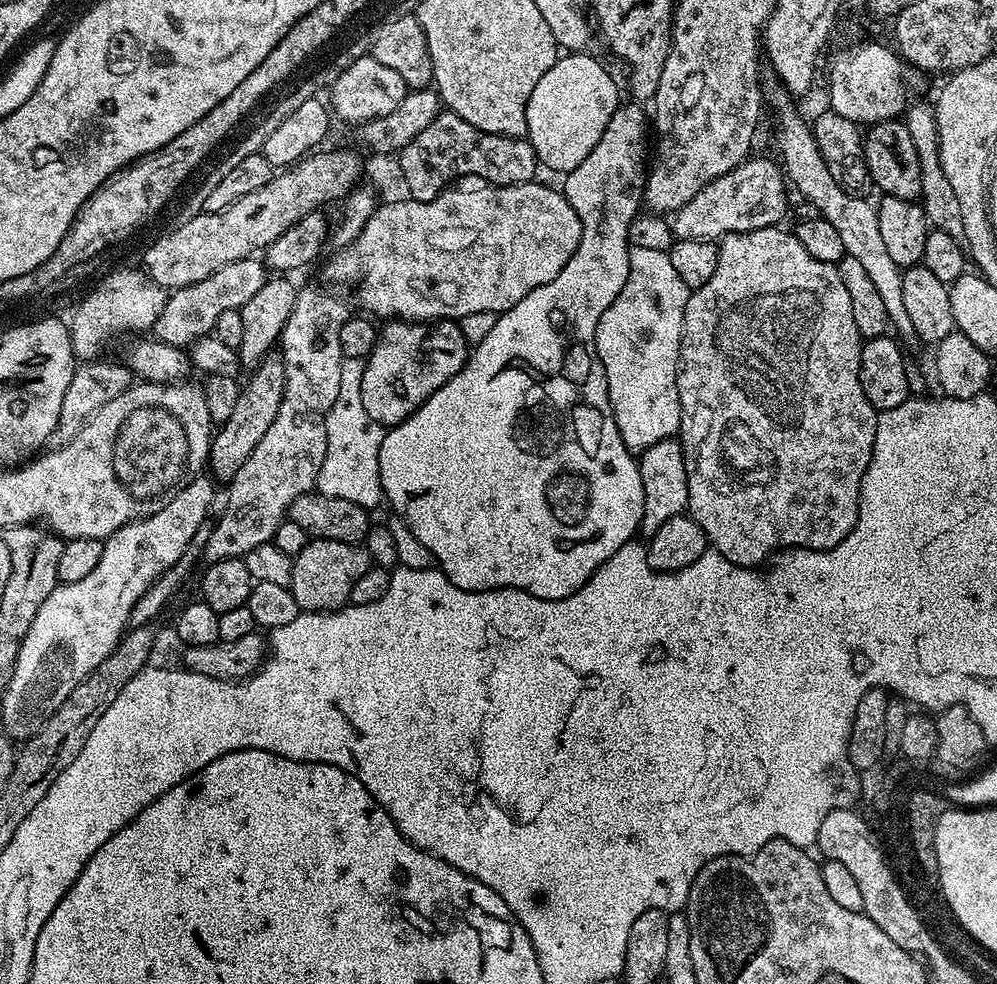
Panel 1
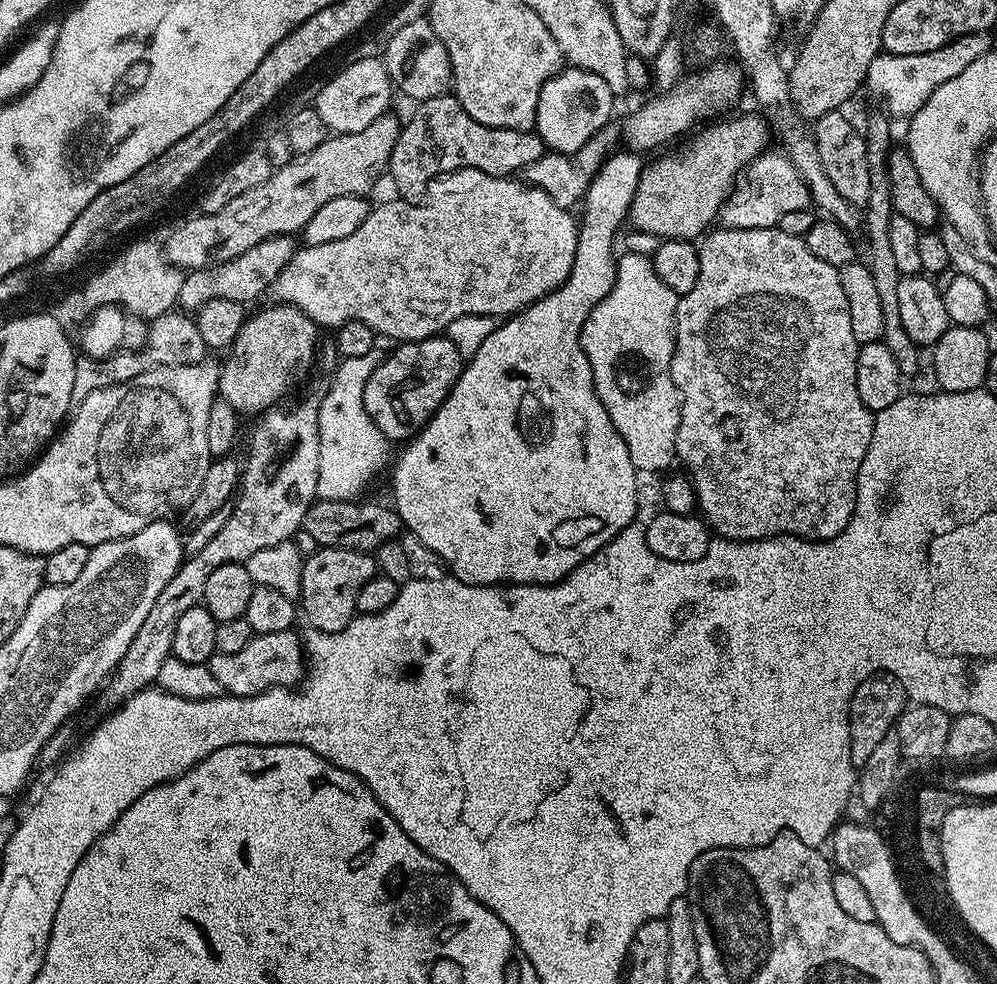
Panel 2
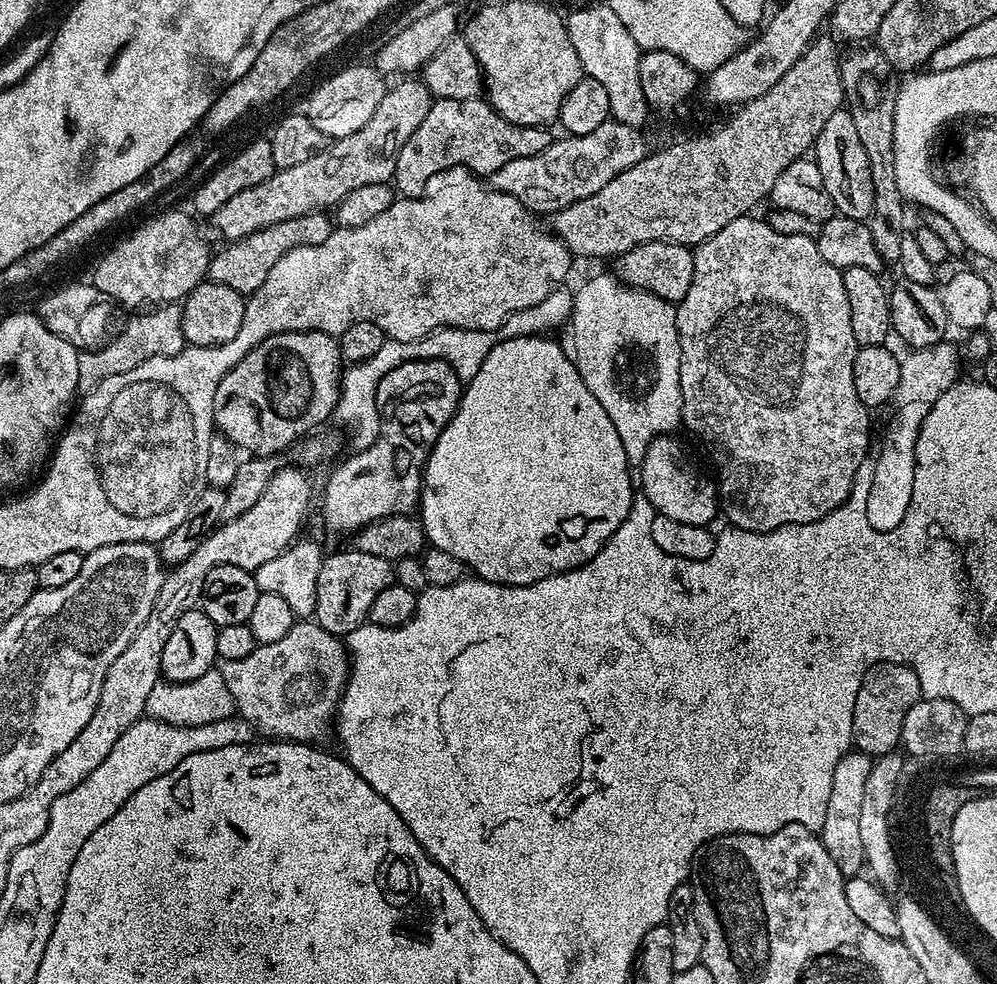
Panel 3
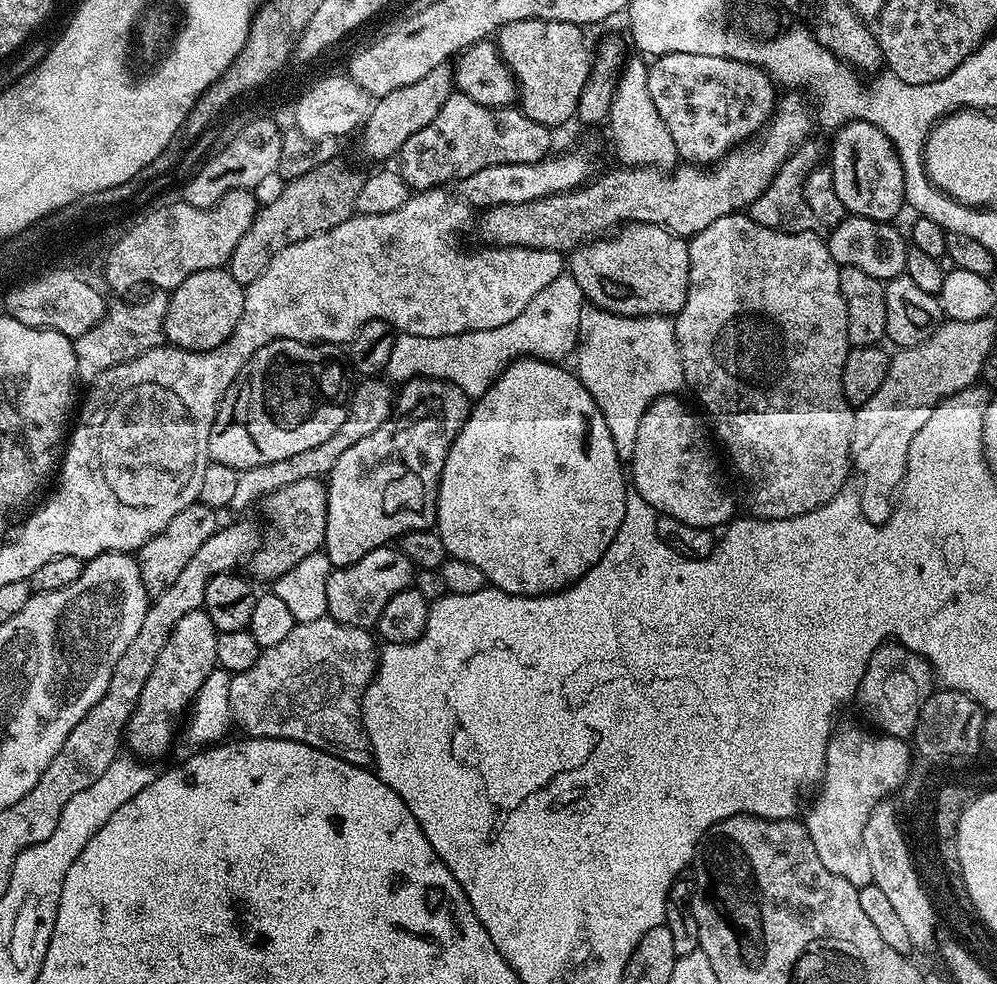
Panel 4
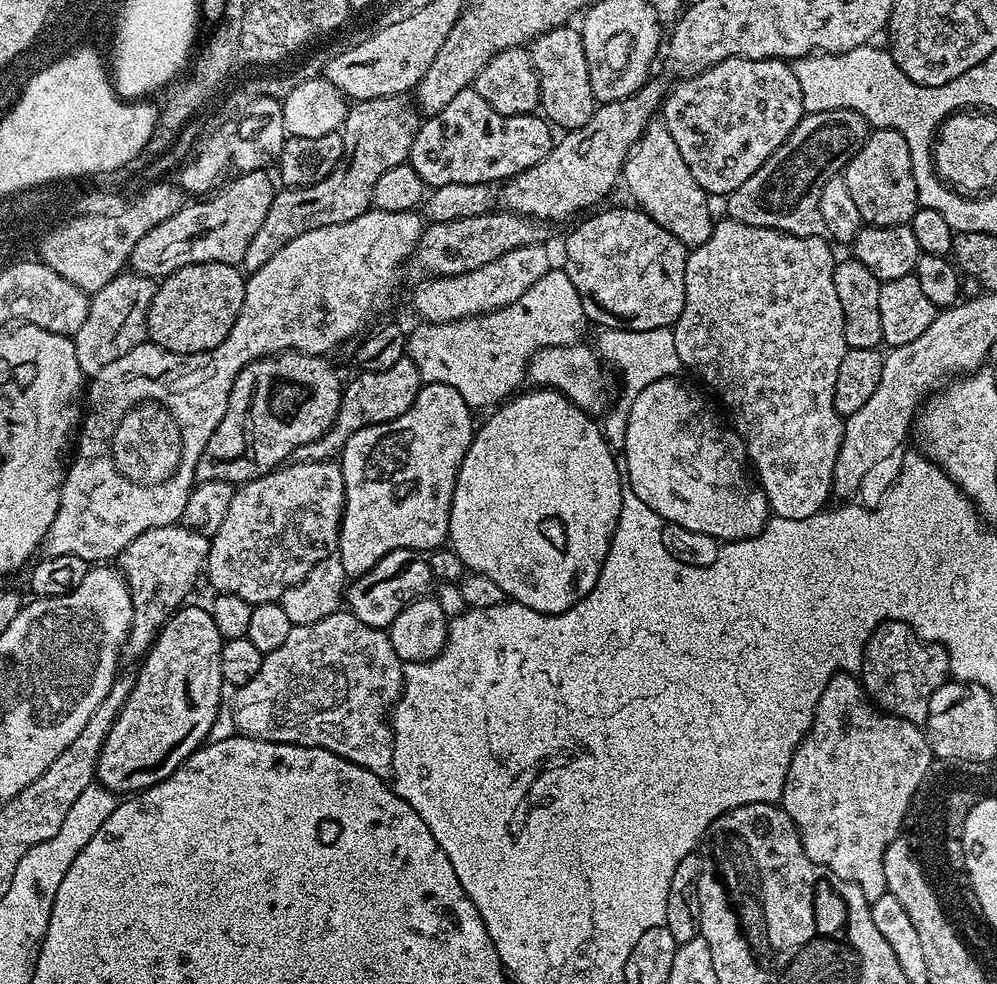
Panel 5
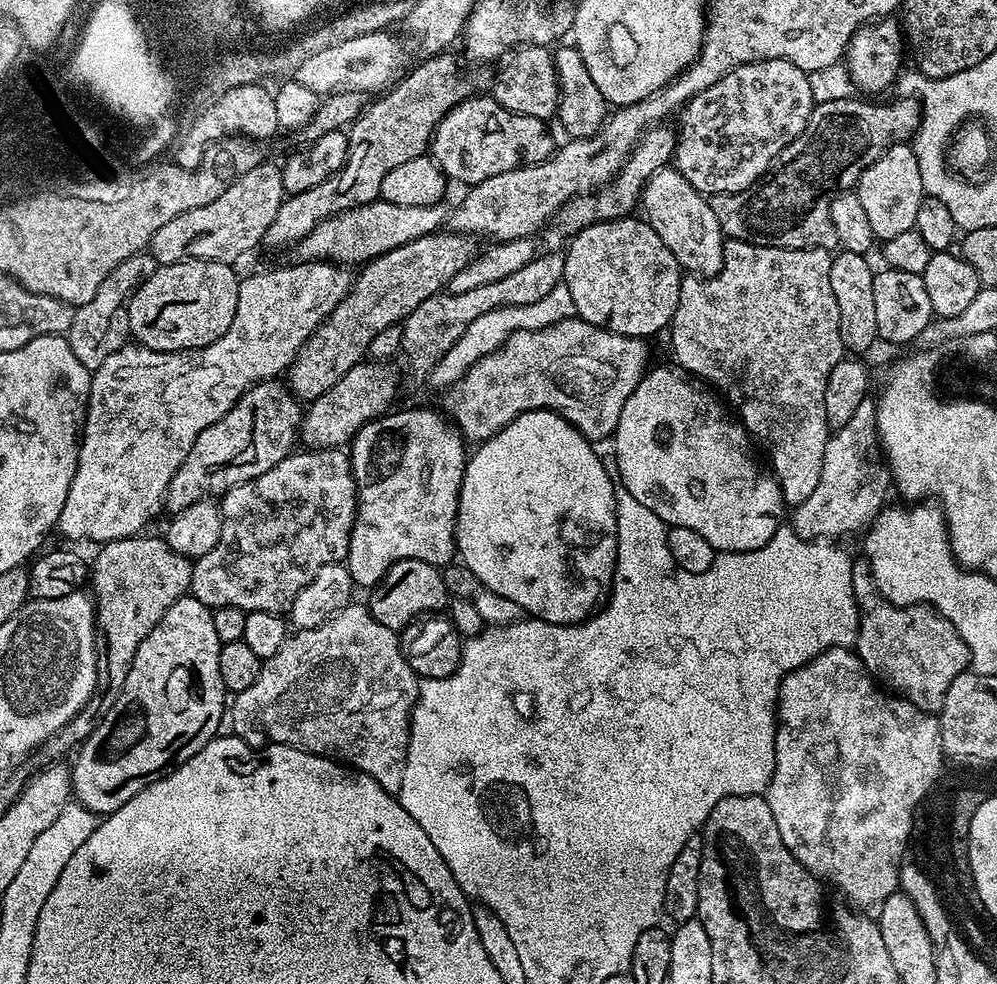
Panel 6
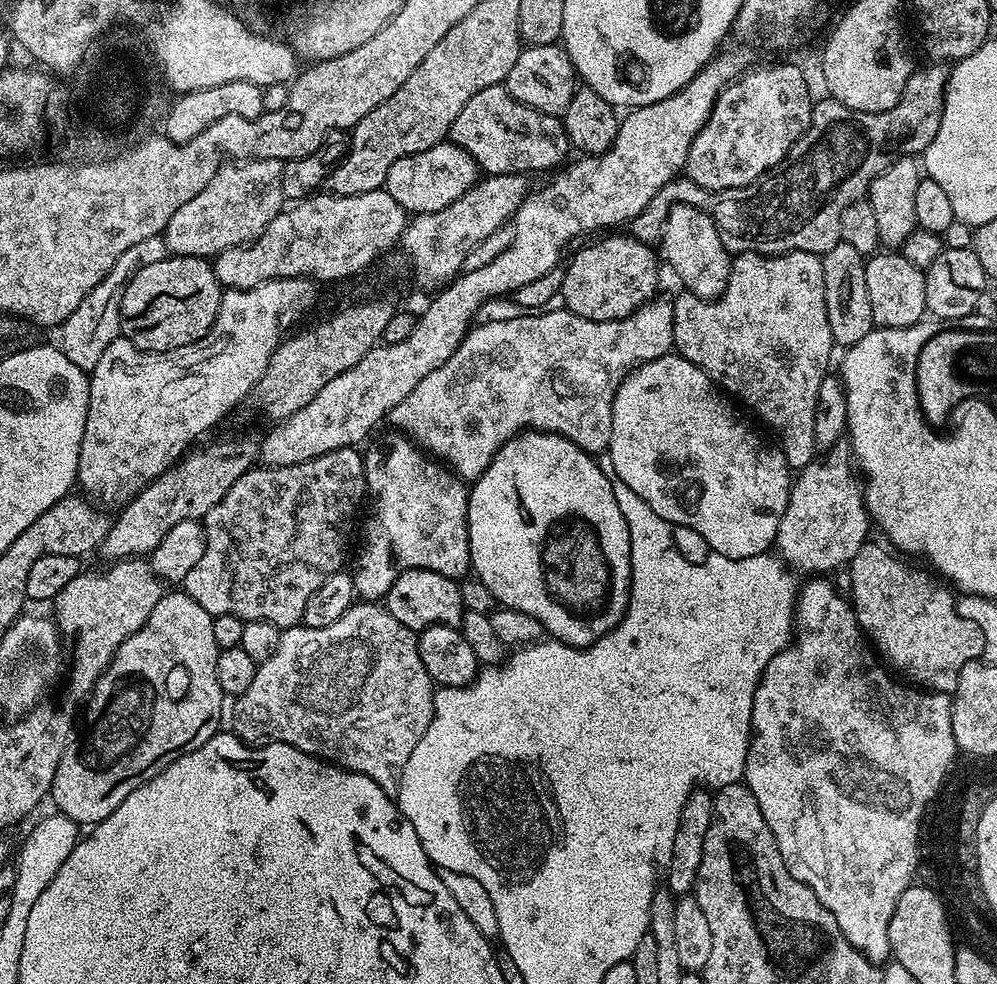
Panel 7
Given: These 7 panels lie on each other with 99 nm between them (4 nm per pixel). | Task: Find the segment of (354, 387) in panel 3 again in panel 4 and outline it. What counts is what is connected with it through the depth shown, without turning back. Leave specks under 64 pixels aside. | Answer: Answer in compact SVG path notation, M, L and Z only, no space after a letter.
M562 274L554 278L550 286L545 286L526 305L526 310L514 318L514 322L506 322L506 326L450 334L442 338L397 335L383 375L392 382L407 382L421 376L428 376L431 380L445 380L458 386L458 390L462 390L469 398L478 398L514 360L535 358L564 362L567 356L569 359L575 353L576 343L580 341L580 323L585 307L582 286L574 282L571 274Z

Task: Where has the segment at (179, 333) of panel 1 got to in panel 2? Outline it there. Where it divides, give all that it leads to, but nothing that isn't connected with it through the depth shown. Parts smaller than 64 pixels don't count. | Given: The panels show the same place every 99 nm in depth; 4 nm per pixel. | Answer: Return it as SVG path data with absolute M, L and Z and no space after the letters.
M295 235L271 236L258 246L250 246L246 254L238 254L238 258L230 258L230 262L215 264L209 268L193 268L185 275L178 301L184 310L198 310L206 306L206 302L214 302L214 298L230 298L230 302L251 305L251 300L259 298L263 292L267 293L275 284L278 274L290 262L290 258L298 250L298 240Z

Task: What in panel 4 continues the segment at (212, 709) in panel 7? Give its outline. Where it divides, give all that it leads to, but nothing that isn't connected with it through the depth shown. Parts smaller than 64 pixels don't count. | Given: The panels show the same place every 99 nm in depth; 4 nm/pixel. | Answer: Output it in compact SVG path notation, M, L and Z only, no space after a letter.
M195 608L190 614L182 614L178 618L178 626L166 638L166 646L162 646L162 654L158 654L158 662L154 662L154 670L150 670L150 678L146 678L146 686L142 686L142 698L134 706L134 714L128 719L128 726L124 729L124 740L133 753L140 752L164 752L172 744L172 735L176 732L176 719L189 711L190 705L199 694L199 688L212 670L217 667L216 663L216 638L217 630L214 622L204 613L203 608Z

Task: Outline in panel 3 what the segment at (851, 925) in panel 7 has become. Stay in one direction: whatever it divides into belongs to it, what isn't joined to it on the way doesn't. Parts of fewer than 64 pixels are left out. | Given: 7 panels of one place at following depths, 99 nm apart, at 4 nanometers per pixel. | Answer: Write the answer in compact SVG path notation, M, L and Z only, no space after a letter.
M849 750L834 768L834 786L830 790L830 802L826 810L826 822L822 829L822 839L830 858L845 876L861 875L865 867L862 848L862 834L858 831L858 814L862 810L864 783L872 773L873 757L859 750Z

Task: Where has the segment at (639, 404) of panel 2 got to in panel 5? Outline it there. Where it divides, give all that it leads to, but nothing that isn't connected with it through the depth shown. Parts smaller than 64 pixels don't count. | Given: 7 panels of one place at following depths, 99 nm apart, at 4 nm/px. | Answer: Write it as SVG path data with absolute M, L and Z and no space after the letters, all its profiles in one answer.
M606 328L597 331L594 347L605 365L614 367L620 371L620 380L624 383L625 401L631 402L635 396L642 394L650 382L666 380L677 375L682 365L678 358L678 346L674 346L674 334L672 328L659 328L658 330L626 330L625 328Z

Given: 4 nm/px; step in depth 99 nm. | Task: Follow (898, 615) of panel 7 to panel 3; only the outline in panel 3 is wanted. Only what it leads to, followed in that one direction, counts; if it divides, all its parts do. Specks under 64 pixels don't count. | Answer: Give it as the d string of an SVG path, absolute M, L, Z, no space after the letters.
M876 664L862 678L852 711L854 744L864 755L873 758L885 756L887 752L901 747L902 726L906 710L922 699L920 679L909 664Z

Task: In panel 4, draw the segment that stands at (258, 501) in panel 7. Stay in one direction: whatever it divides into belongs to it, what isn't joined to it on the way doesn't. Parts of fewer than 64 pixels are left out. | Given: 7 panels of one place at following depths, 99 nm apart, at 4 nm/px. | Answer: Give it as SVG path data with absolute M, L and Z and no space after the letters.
M302 478L302 482L290 482L290 486L282 486L278 490L267 493L263 497L263 504L264 516L268 519L268 529L266 527L263 529L260 548L247 561L246 567L253 572L251 575L257 581L260 579L271 582L277 580L282 574L286 574L286 570L298 566L302 558L310 558L310 554L323 549L326 534L326 510L328 509L328 485L323 479Z

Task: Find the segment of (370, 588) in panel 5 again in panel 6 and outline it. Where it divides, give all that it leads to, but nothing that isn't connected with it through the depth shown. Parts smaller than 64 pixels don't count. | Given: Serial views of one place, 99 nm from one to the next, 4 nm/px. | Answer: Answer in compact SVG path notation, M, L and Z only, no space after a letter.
M418 558L394 562L375 588L371 589L369 596L372 597L366 600L368 611L378 618L378 622L382 622L382 626L397 634L403 633L403 628L411 620L419 621L427 613L443 613L450 603L443 571L437 565Z

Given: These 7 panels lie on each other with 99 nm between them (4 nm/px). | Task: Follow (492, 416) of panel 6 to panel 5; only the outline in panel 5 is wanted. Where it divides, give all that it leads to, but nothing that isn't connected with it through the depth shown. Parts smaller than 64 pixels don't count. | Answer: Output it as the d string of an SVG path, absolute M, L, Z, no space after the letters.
M587 343L567 344L566 346L554 346L543 348L532 356L526 369L527 379L537 388L552 388L560 392L574 406L578 406L589 416L599 417L599 412L608 404L608 376L605 365L602 363L595 347Z

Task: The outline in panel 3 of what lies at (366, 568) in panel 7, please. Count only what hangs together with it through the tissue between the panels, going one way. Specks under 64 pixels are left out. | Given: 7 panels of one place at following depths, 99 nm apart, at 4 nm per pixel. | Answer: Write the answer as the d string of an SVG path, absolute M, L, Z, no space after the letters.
M411 360L402 366L398 366L394 370L390 370L390 374L386 374L386 378L382 378L382 382L376 391L376 406L380 414L380 427L376 432L376 441L368 448L361 448L355 453L356 457L352 460L352 468L336 468L332 472L332 477L324 484L324 520L328 523L328 528L332 532L348 532L347 534L355 534L361 528L365 528L368 524L374 523L387 516L406 516L417 511L420 503L420 485L424 483L424 464L428 460L430 450L434 446L434 442L438 438L438 434L442 434L442 430L450 422L450 418L454 418L456 408L460 404L460 394L462 391L462 381L454 374L454 370L446 362L441 360Z

